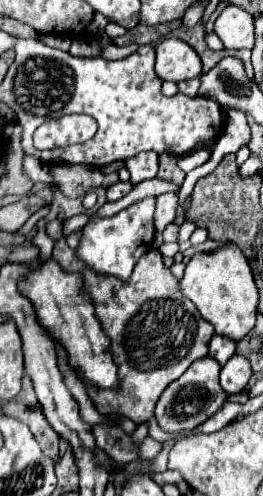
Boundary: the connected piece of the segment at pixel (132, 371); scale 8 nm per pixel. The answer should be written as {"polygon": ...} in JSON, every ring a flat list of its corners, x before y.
{"polygon":[[65,240,55,242,53,258,69,272,83,270,85,290,95,304,95,314,101,320,103,330,111,338,113,360,119,366,119,390,101,392,91,388,89,398,101,414,123,414,135,424,147,422,153,416,163,390,177,380,191,362,207,356,209,340,215,334,213,326,205,322,191,300,183,296,179,280,163,264,163,256,155,248,139,258,127,282,119,282,119,278,111,278,107,274,95,274,95,270,85,266]]}

